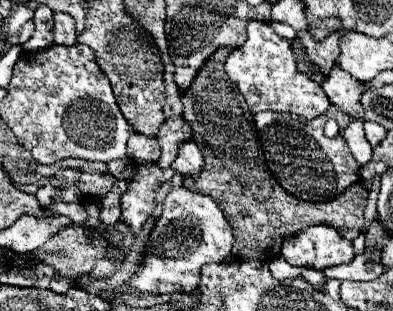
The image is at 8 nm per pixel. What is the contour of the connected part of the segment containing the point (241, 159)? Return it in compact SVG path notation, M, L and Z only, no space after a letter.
M219 48L211 60L203 64L191 88L183 94L183 118L191 126L193 140L205 156L203 172L199 172L199 176L195 174L183 178L183 186L211 196L223 210L229 226L233 228L233 258L237 260L261 260L267 264L279 256L283 236L315 224L327 224L347 240L357 238L361 234L361 226L365 224L365 184L357 180L343 194L327 202L297 200L293 194L283 190L265 162L257 140L255 120L247 102L235 84L231 84L225 76L223 64L229 52L229 48Z

